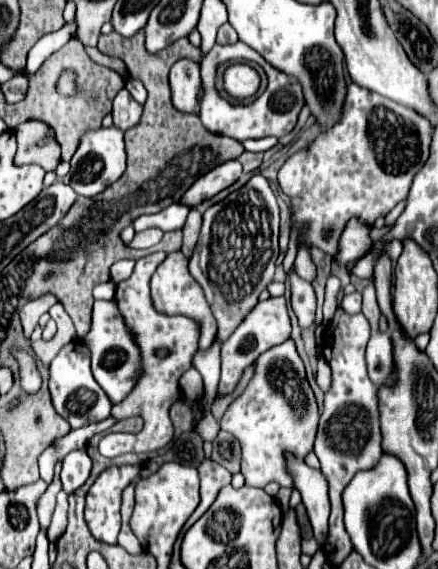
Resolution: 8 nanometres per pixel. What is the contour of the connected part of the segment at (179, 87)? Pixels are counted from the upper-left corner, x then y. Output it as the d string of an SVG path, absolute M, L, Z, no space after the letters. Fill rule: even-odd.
M178 60L170 70L170 88L174 106L182 112L198 112L200 66L192 60Z

